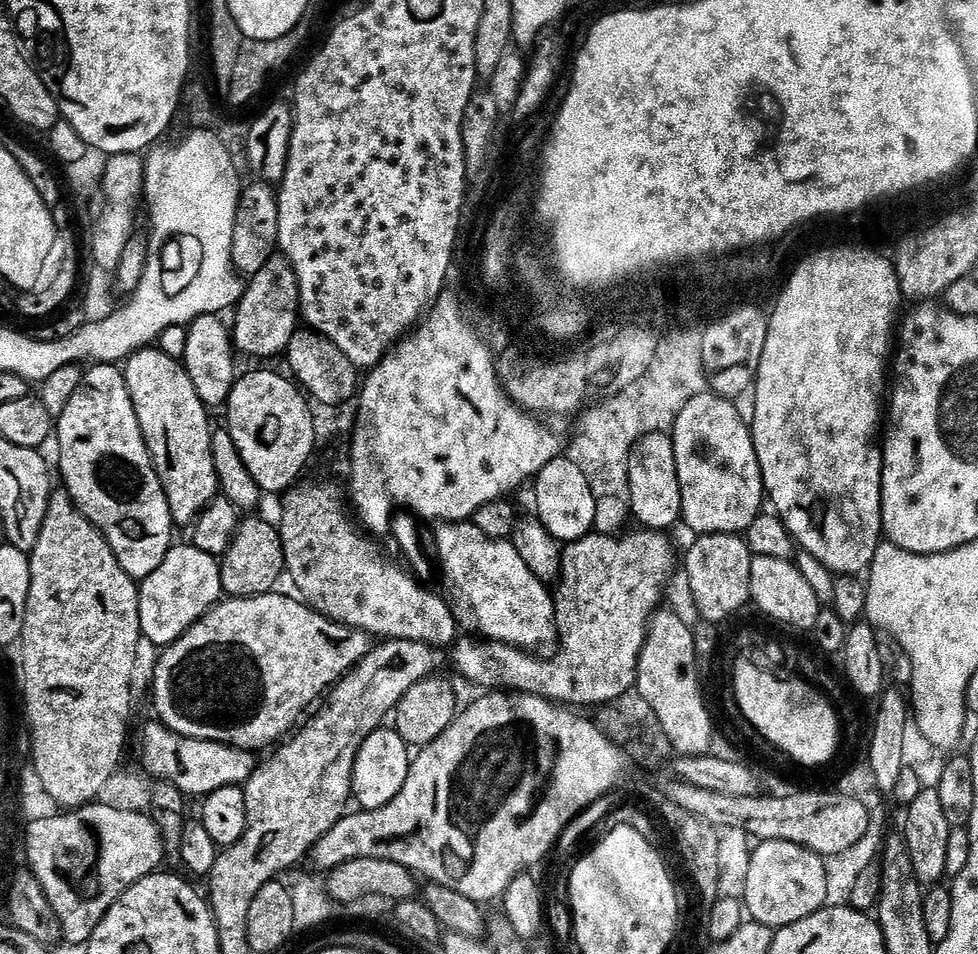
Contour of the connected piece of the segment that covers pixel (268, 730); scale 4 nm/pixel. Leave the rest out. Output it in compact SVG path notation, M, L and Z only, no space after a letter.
M265 590L258 596L221 599L161 651L164 653L156 664L156 693L152 696L152 708L159 723L186 738L228 744L241 750L275 745L301 719L300 711L320 691L323 693L341 673L374 647L373 637L368 633L357 632L321 616L300 603L295 595L279 596L272 591Z

